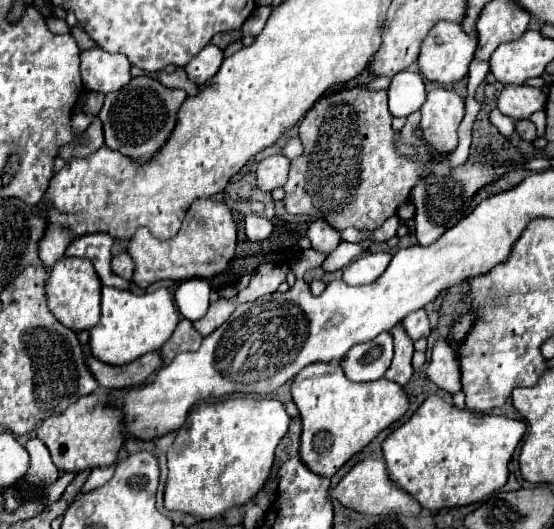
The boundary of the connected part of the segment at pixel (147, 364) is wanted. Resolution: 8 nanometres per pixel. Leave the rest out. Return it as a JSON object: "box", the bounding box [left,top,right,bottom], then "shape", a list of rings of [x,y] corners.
{"box":[85,352,163,390],"shape":[[[89,352],[85,354],[85,358],[87,358],[87,368],[91,370],[91,374],[95,374],[95,380],[99,382],[99,386],[107,390],[123,390],[123,388],[139,386],[163,364],[159,352],[143,354],[143,358],[137,358],[127,366],[111,366],[111,364],[99,362]]]}

